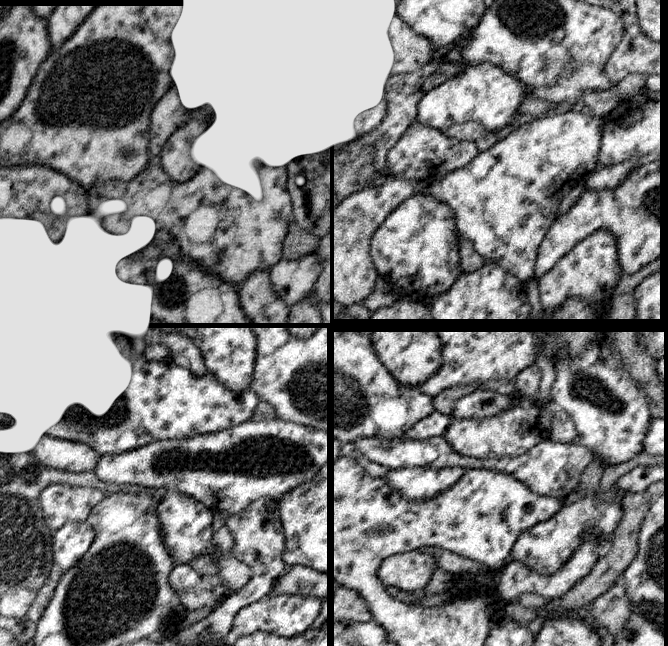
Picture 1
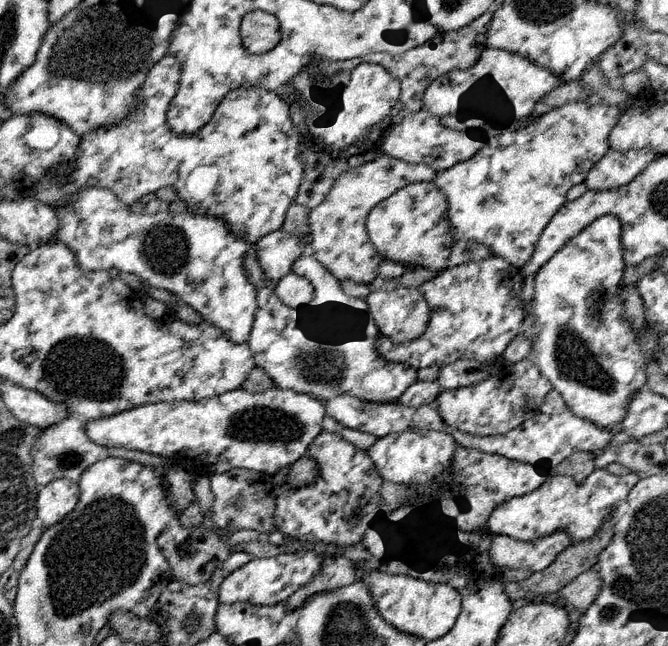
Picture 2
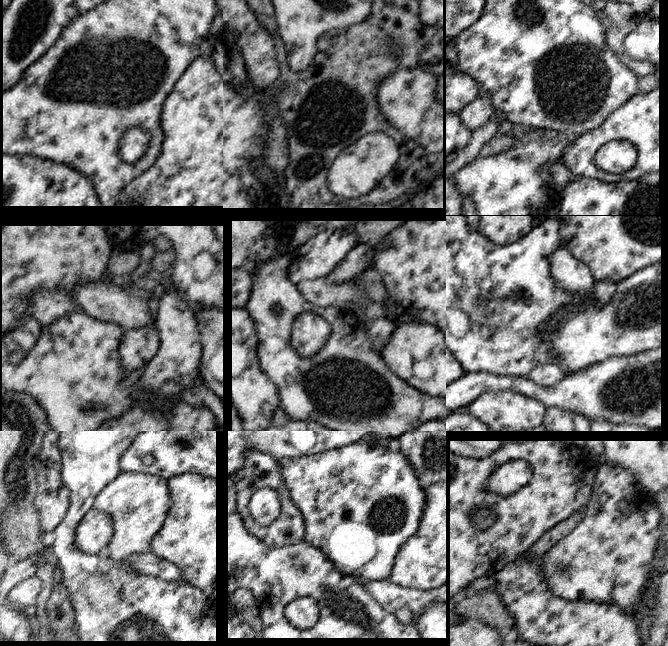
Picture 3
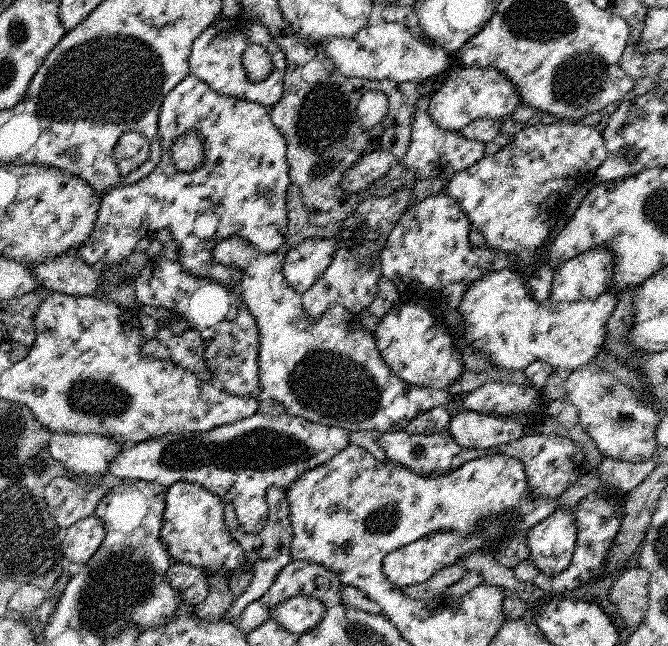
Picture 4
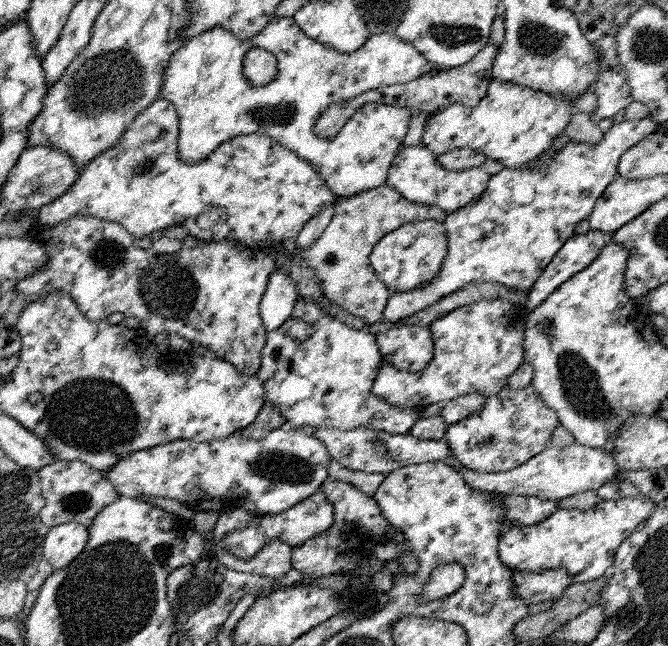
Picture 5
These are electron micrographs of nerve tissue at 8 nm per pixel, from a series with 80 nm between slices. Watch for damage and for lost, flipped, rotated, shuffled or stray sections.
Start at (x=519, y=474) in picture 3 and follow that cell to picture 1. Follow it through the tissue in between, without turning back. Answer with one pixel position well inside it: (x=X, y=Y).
(x=343, y=527)

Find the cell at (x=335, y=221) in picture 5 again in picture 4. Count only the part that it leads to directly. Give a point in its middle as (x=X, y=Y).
(x=352, y=280)

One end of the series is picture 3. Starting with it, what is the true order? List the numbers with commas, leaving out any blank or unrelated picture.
3, 4, 1, 2, 5

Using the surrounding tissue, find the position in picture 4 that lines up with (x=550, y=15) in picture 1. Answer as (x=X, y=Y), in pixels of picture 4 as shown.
(x=558, y=20)

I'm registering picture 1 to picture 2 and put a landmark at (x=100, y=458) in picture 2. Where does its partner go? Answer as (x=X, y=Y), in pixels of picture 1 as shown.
(x=110, y=499)

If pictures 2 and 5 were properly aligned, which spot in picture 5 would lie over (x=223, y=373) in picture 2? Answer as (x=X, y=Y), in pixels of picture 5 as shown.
(x=230, y=413)

